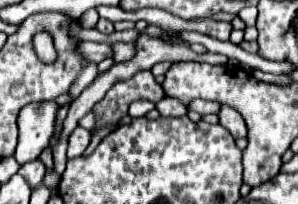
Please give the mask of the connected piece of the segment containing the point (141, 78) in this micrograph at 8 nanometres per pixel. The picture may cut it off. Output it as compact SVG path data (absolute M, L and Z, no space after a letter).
M137 71L131 79L119 81L107 91L107 95L93 109L99 119L97 129L109 123L115 125L127 115L129 105L137 99L147 99L153 103L163 99L163 87L155 81L151 71Z

